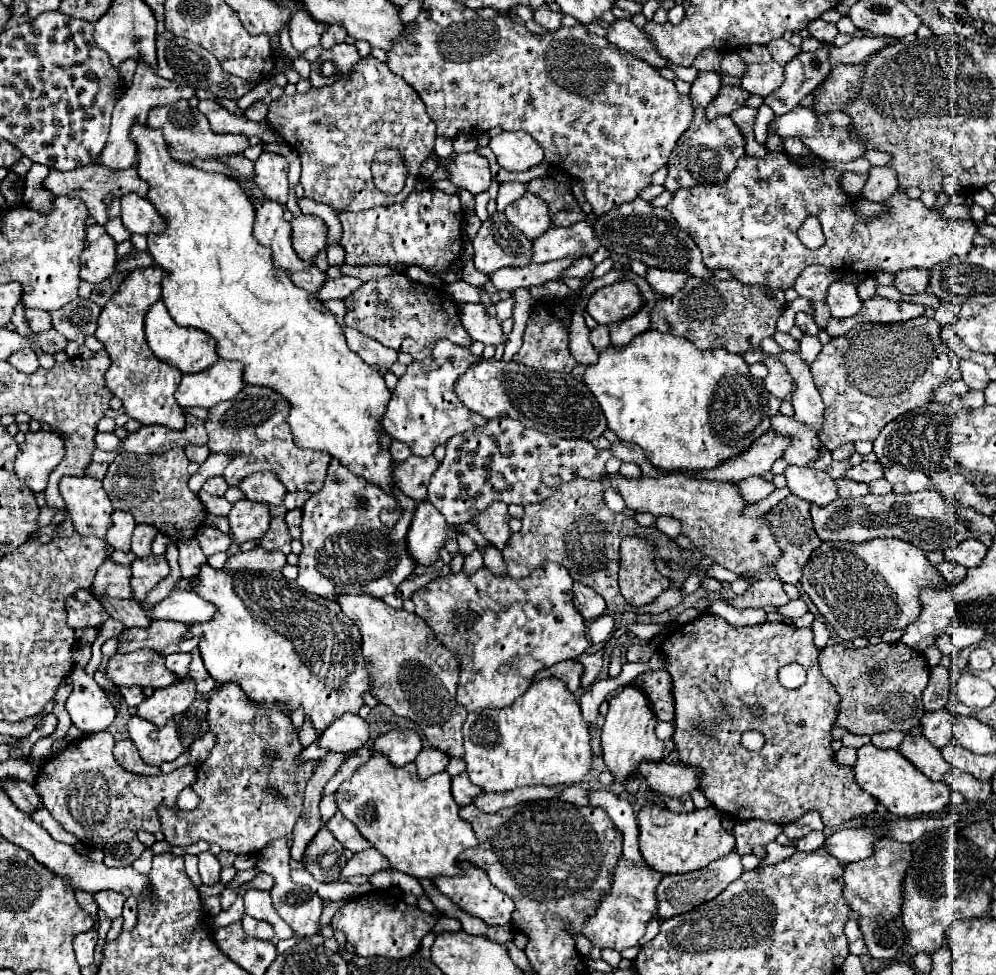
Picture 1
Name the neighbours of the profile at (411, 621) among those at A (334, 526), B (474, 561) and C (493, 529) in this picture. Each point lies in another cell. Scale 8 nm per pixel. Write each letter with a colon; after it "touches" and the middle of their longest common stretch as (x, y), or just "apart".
A: touches (357, 594)
B: apart
C: apart

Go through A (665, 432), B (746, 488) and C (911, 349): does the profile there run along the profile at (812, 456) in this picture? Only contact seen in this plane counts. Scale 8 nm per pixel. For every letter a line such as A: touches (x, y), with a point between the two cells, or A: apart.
A: touches (769, 420)
B: apart
C: touches (823, 443)

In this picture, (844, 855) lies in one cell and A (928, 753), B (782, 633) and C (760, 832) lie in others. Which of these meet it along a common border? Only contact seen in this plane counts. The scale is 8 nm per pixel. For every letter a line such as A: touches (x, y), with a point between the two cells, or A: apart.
A: apart
B: touches (843, 824)
C: apart

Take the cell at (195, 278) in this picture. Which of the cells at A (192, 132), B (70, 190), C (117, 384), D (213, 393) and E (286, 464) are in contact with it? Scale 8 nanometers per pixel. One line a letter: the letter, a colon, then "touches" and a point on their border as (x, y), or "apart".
A: touches (166, 144)
B: touches (143, 180)
C: touches (162, 279)
D: touches (240, 364)
E: touches (287, 418)

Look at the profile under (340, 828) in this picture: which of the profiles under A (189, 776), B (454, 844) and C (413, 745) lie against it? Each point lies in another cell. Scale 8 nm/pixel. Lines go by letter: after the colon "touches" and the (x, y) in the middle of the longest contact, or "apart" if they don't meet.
A: apart
B: touches (356, 827)
C: apart

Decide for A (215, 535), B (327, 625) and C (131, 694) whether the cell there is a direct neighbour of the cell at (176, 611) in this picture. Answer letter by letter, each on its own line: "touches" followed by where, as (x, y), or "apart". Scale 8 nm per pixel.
A: apart
B: touches (205, 601)
C: apart

